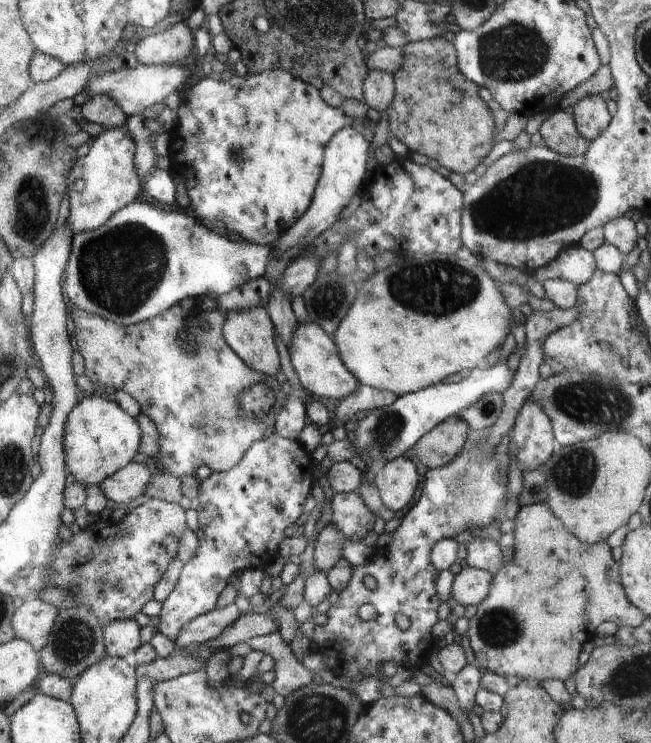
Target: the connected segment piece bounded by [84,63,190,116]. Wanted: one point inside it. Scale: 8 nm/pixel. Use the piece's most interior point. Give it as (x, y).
(136, 89)

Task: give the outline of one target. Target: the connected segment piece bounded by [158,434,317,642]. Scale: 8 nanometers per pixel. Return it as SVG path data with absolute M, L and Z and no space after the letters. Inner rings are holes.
M278 434L255 441L242 462L226 472L212 473L199 483L198 522L203 539L196 556L182 565L178 582L162 603L158 632L175 642L196 616L212 611L218 603L230 576L240 570L262 567L278 555L278 544L284 538L284 528L294 524L302 514L312 476L314 460L294 440ZM236 562L242 562L238 566Z

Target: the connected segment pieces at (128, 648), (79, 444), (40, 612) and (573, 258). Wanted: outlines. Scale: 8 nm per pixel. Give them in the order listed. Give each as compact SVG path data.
M110 620L101 625L106 655L127 658L142 646L140 641L141 627L135 620Z
M100 393L83 396L68 416L66 429L67 472L85 489L100 486L104 480L130 464L138 452L143 433L139 422L112 402L112 397Z
M24 601L15 610L11 622L15 638L27 640L35 647L36 652L40 652L46 646L58 613L59 609L55 605L45 601Z
M578 244L560 251L558 258L535 272L534 278L540 282L555 278L568 280L579 289L594 276L596 269L593 252Z

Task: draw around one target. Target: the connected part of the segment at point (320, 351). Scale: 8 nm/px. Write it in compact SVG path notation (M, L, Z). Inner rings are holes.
M309 319L304 322L297 322L296 328L292 332L292 340L288 342L288 348L296 378L298 378L301 386L312 395L342 400L346 396L351 396L352 392L356 392L361 386L359 380L356 380L347 365L343 363L334 337L328 336L318 324L314 324Z

